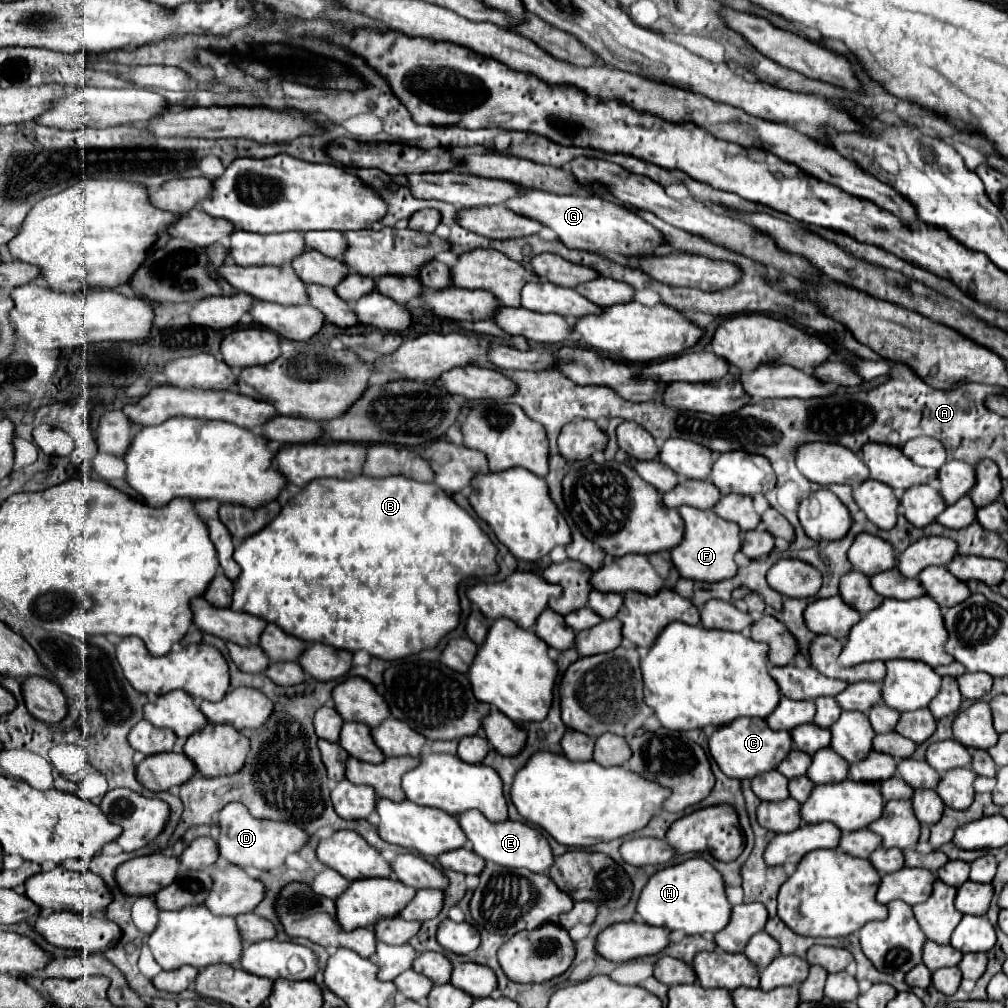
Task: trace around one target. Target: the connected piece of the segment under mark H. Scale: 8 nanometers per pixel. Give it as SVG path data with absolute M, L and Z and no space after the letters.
M691 858L655 872L643 886L635 908L645 924L663 926L667 930L685 930L687 934L715 934L727 926L731 916L731 904L725 898L721 874L703 858Z

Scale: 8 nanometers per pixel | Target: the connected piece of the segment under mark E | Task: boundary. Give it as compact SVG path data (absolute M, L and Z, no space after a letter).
M479 810L461 812L455 818L469 840L471 850L477 856L481 856L483 860L491 860L495 864L509 866L509 868L527 868L531 872L543 872L543 874L549 872L549 868L553 864L553 854L551 854L547 838L539 830L535 830L523 822L513 822L513 820L489 822Z

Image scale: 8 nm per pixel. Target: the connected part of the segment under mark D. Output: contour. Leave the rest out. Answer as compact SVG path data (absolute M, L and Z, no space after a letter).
M241 802L227 804L219 812L217 824L219 824L219 836L217 836L219 856L237 866L253 866L259 870L279 868L279 866L283 866L287 854L297 852L307 842L307 834L301 828L297 828L295 824L253 818Z

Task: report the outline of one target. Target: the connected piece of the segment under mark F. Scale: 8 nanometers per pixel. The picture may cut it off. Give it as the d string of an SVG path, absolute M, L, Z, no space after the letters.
M679 506L677 510L685 522L683 540L671 550L671 562L679 576L699 582L721 582L731 578L737 572L733 556L741 548L739 526L719 518L713 510L697 510L693 506Z

